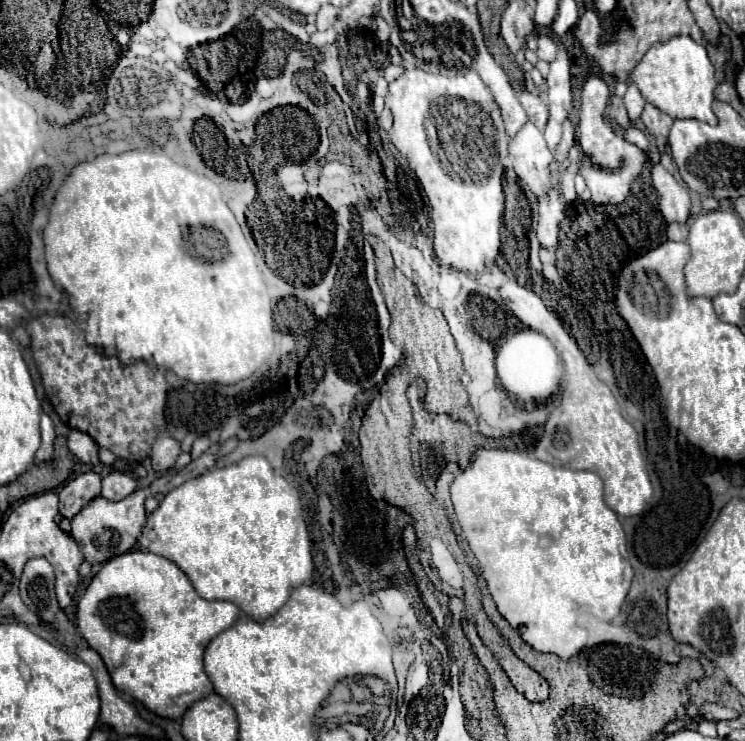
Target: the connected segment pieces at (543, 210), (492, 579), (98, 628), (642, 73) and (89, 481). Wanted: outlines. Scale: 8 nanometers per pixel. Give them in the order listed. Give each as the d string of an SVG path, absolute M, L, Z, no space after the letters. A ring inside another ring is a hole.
M553 187L547 197L539 199L539 223L537 223L537 239L541 247L555 251L559 243L559 223L563 221L563 203L557 197L557 189Z
M477 449L469 467L451 483L451 501L499 613L535 651L569 659L585 645L587 617L593 615L599 621L617 617L627 597L633 569L627 559L623 527L615 511L603 501L603 481L597 473L555 467L509 449Z
M129 551L109 559L77 603L77 631L89 647L103 657L115 687L143 701L149 711L169 719L179 719L191 703L213 693L213 685L203 669L203 651L207 643L231 627L237 617L237 605L201 599L187 575L173 561L143 551Z
M671 37L669 41L655 43L635 65L629 75L629 83L635 83L647 103L655 105L673 119L699 119L709 125L717 123L711 103L715 99L715 67L709 61L707 49L691 37Z
M87 471L71 479L59 493L59 511L71 519L77 515L91 499L101 493L101 477L95 471Z

